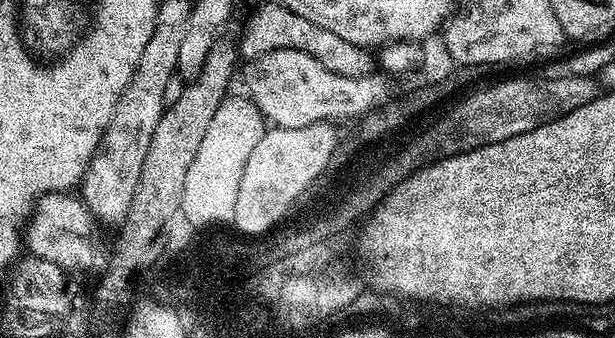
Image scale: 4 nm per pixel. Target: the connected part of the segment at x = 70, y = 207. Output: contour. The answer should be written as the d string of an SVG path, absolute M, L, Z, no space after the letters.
M68 192L42 195L38 199L38 205L27 219L26 229L22 234L23 245L31 257L53 261L54 264L60 265L65 272L72 272L72 270L103 271L104 267L108 265L109 251L107 249L104 251L103 240L98 235L92 234L92 225L94 225L92 213L88 211L87 206L79 197L72 197L76 196Z

